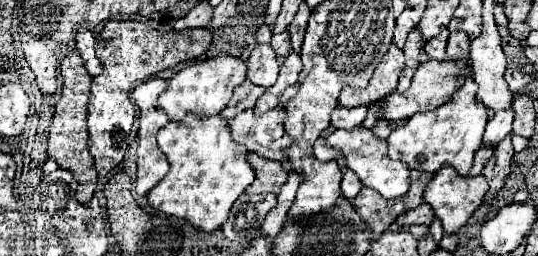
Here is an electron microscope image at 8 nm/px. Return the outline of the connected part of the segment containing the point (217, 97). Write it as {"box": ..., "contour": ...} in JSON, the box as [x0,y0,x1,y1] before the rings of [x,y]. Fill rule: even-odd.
{"box":[158,57,246,121],"contour":[[[214,57],[206,61],[192,61],[168,81],[168,87],[158,97],[158,103],[166,111],[170,121],[180,121],[188,113],[196,117],[218,115],[230,101],[234,87],[244,81],[246,81],[246,65],[238,57]]]}

